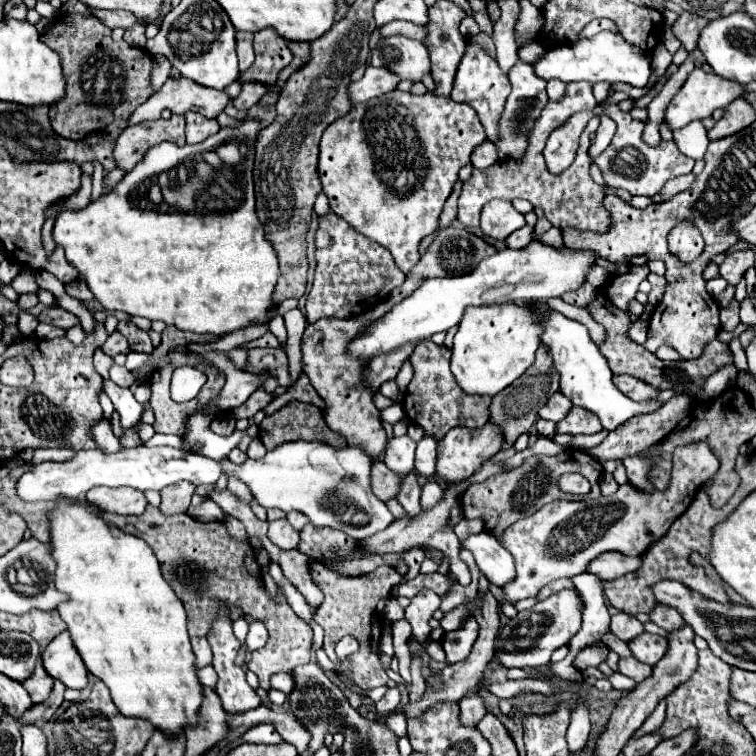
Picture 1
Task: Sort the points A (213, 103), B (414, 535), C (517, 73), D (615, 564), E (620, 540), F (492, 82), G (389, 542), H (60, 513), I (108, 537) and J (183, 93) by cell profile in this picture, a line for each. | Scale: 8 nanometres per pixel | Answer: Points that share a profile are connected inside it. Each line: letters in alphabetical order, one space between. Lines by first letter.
A J
B G
C
D
E
F
H I

